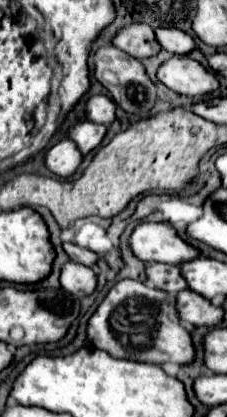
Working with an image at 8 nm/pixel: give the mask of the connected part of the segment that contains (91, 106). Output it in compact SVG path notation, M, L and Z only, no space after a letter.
M92 96L86 104L86 118L90 122L110 126L116 118L116 104L108 96Z

